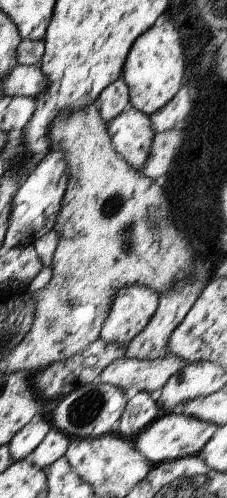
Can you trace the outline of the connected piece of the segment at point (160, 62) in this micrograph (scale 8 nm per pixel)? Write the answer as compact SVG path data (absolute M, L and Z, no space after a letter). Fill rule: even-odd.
M172 20L154 24L132 44L122 69L121 76L129 90L129 104L148 116L162 110L183 85L182 80L186 78L184 64L184 48L182 42L178 46L178 30L174 28Z

